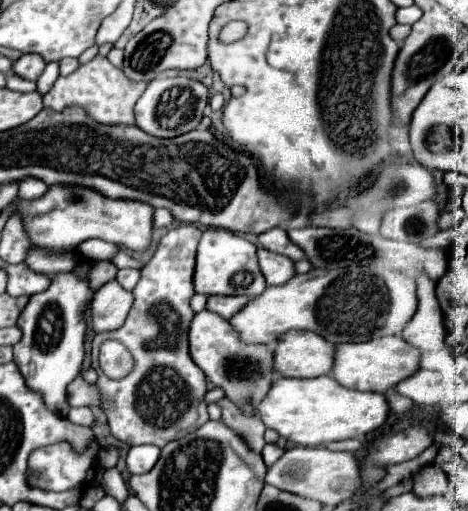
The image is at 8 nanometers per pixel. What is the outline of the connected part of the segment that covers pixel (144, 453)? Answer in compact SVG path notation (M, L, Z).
M132 446L126 456L126 466L130 474L146 474L158 462L160 448L158 446Z

